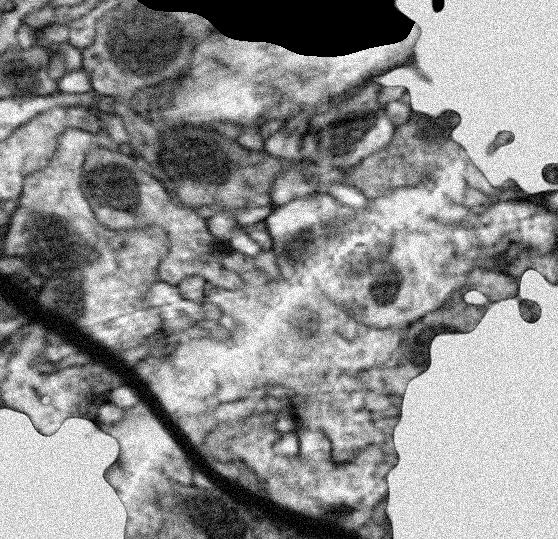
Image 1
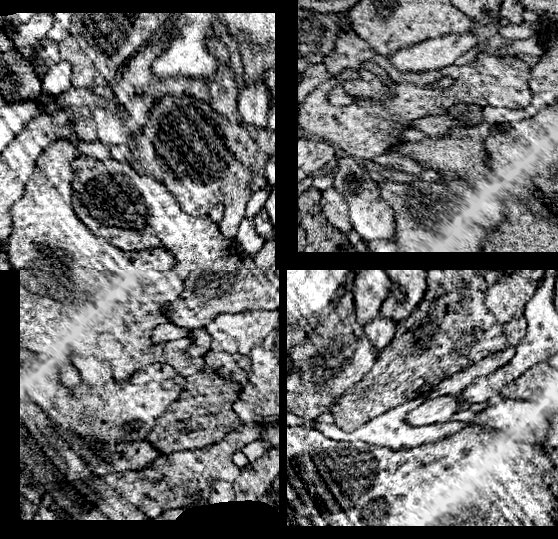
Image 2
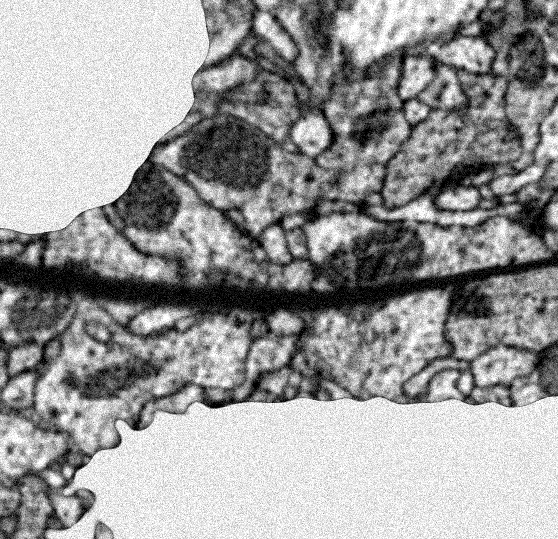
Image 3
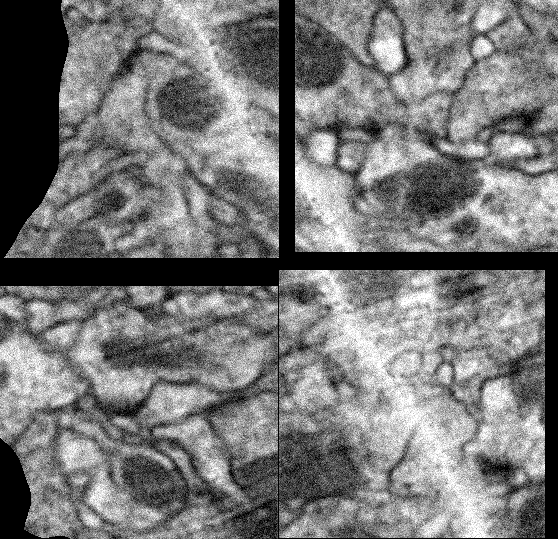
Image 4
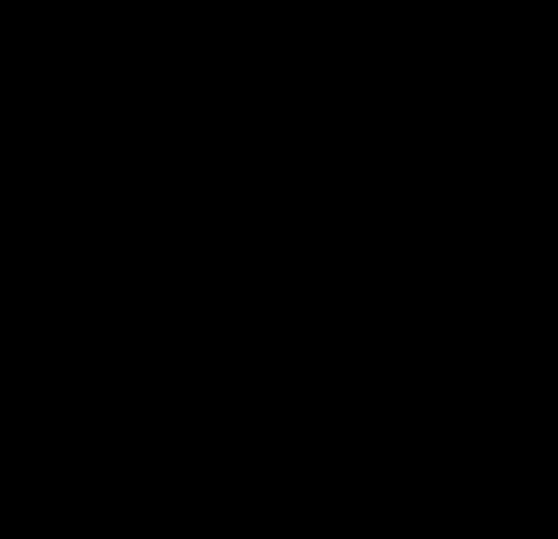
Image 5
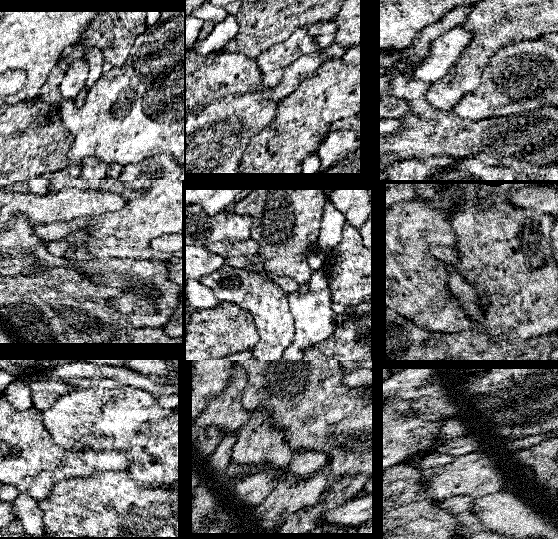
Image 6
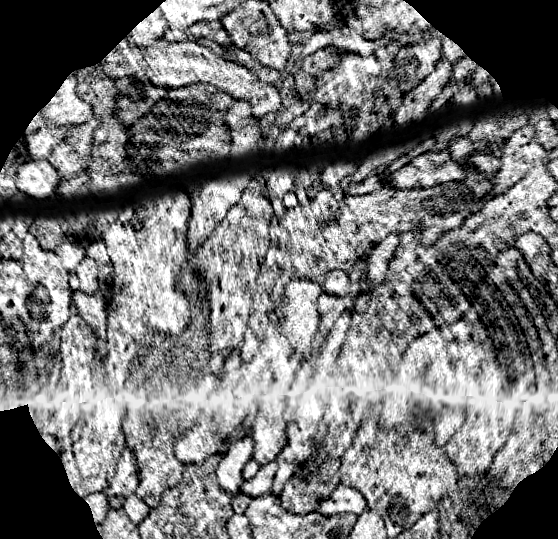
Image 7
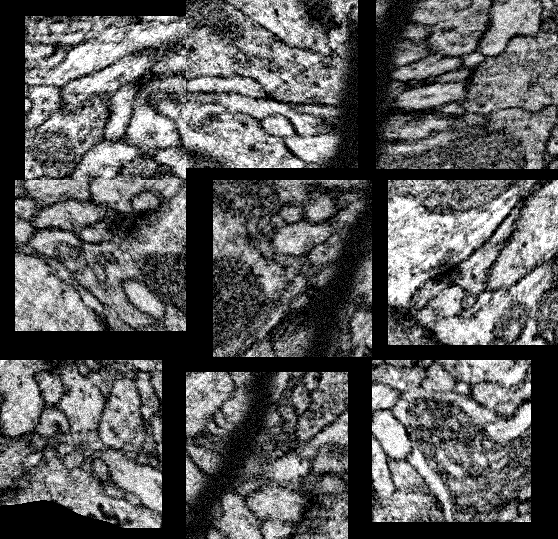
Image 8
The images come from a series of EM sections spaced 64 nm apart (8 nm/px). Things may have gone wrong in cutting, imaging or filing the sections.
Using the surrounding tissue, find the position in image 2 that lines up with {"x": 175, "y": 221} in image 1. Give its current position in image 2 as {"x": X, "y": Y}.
{"x": 190, "y": 231}

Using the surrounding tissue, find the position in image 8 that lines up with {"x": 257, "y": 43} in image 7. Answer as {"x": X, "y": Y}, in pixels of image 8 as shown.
{"x": 131, "y": 418}

